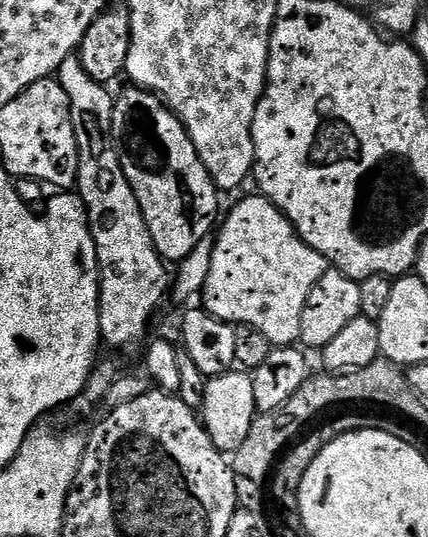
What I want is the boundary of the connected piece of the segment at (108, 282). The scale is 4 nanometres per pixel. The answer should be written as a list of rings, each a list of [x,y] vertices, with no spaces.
[[[77,54],[66,58],[56,78],[64,93],[68,93],[78,150],[76,193],[86,206],[92,241],[96,245],[102,343],[126,351],[145,337],[154,310],[161,305],[165,295],[167,298],[167,264],[152,241],[152,233],[148,233],[144,213],[140,213],[140,201],[136,201],[136,193],[132,193],[132,185],[128,185],[128,177],[124,177],[114,140],[110,138],[115,101],[112,91],[110,95],[111,88],[100,81],[92,81],[92,77],[84,73],[84,65]]]

